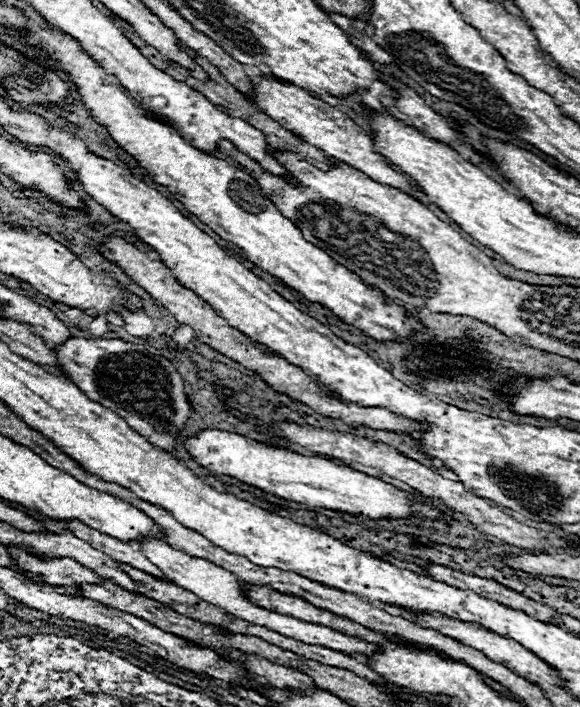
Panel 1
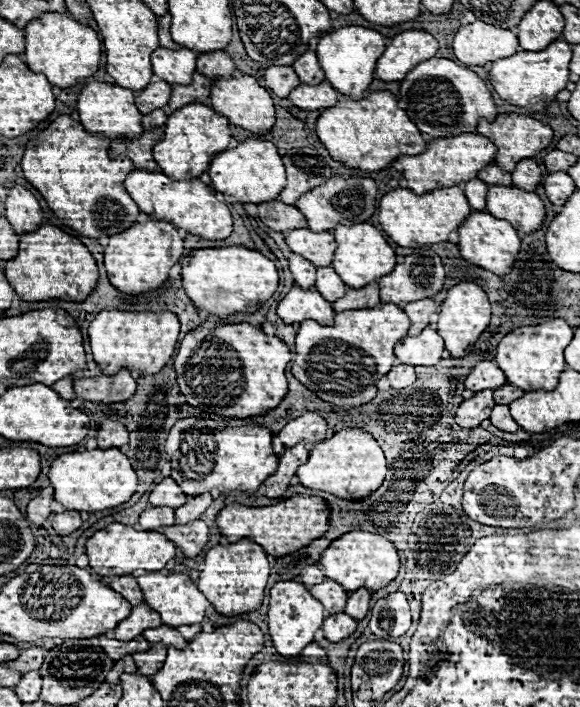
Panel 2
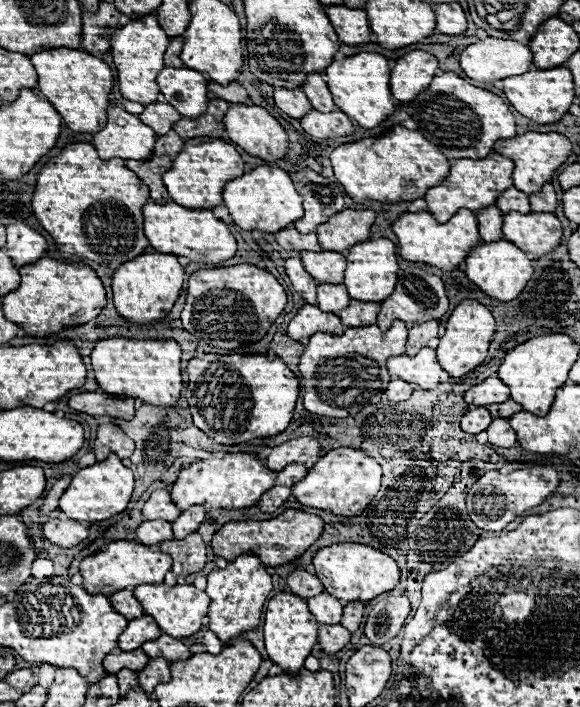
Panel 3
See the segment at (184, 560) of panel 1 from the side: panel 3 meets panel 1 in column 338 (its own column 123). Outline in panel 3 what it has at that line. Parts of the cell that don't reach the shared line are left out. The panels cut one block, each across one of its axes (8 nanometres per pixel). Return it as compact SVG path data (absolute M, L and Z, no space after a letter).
M142 616L142 618L128 622L128 628L118 638L118 648L122 652L132 652L132 650L140 648L144 642L160 638L160 634L162 634L162 630L158 628L158 624L154 624L154 618Z

